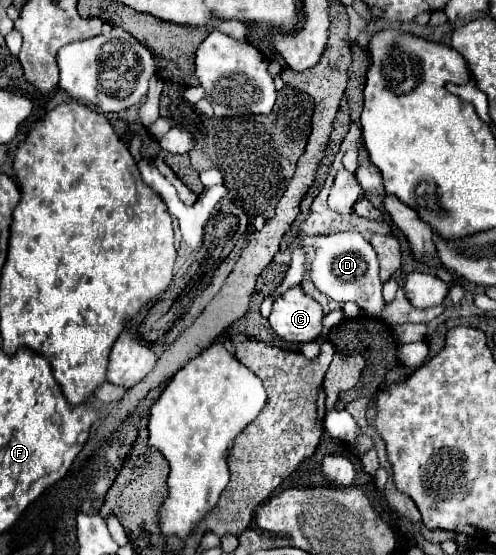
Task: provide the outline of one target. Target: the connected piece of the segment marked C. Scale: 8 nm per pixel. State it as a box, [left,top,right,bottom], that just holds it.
[268,286,322,342]

